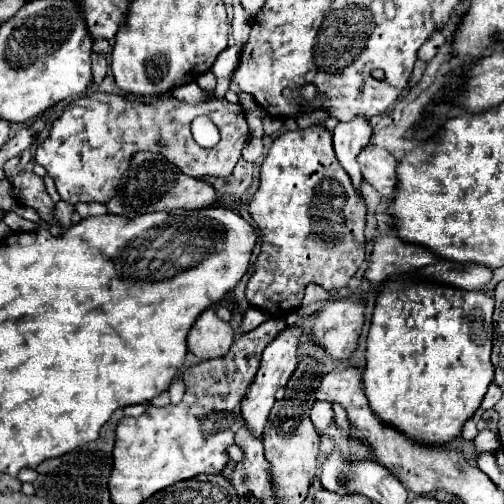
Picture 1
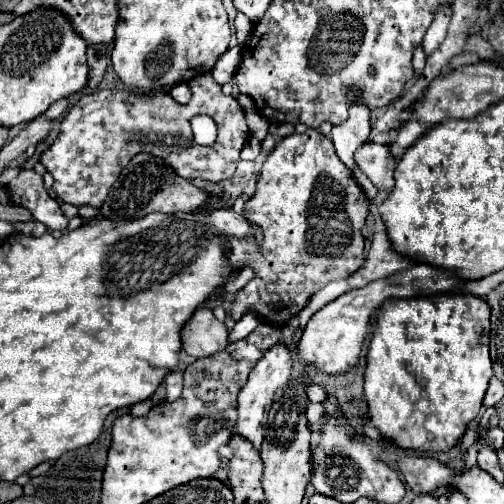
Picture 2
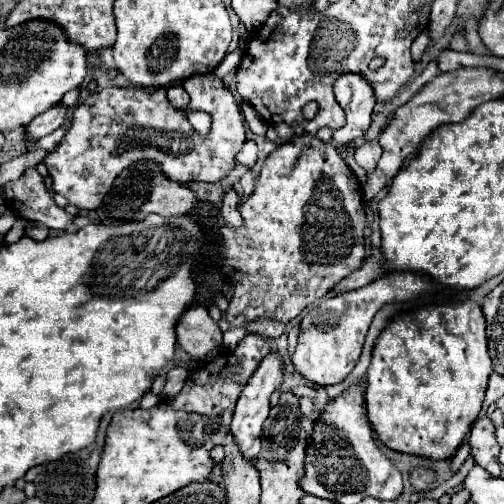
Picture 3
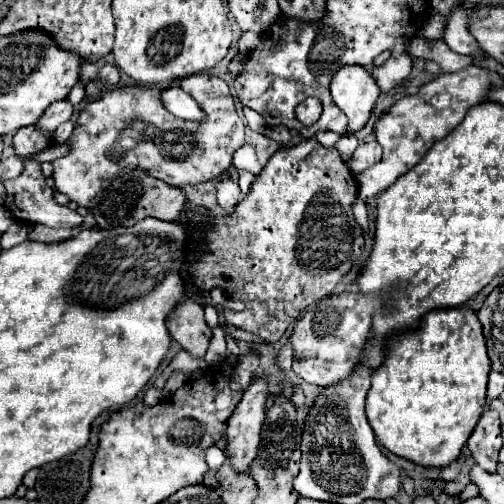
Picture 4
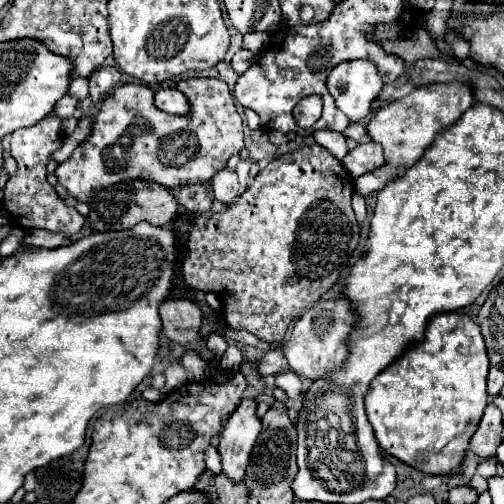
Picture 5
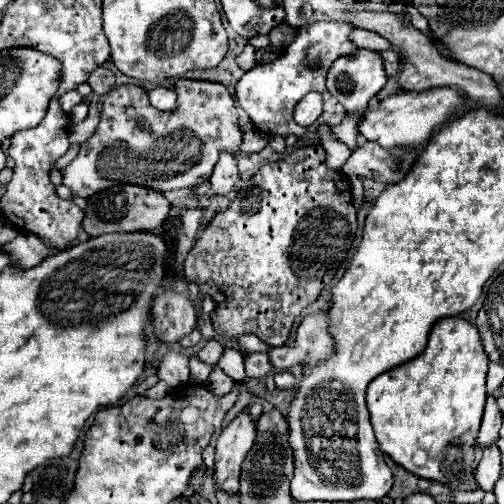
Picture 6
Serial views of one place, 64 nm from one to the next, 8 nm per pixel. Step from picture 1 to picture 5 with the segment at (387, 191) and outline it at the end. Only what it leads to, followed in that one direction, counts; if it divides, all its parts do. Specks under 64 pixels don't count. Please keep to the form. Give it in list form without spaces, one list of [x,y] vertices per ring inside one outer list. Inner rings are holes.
[[[376,142],[358,144],[342,160],[342,166],[348,170],[348,174],[352,178],[358,178],[362,174],[374,172],[374,170],[378,170],[384,164],[386,164],[386,160],[384,160],[384,154],[382,154],[382,146],[376,144]]]

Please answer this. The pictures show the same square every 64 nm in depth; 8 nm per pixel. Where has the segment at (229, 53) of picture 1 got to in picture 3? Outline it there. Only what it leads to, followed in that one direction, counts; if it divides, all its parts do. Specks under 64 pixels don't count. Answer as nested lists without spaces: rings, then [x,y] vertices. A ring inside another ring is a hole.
[[[234,50],[234,52],[230,52],[222,62],[220,62],[220,66],[214,70],[216,72],[216,76],[226,76],[230,70],[234,70],[234,68],[238,68],[238,64],[240,64],[240,60],[242,60],[242,50]]]

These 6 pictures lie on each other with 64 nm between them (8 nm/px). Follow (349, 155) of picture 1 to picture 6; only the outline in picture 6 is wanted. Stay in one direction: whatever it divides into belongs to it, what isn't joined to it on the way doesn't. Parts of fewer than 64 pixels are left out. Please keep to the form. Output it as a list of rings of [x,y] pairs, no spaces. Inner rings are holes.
[[[360,48],[358,52],[350,52],[346,56],[340,56],[328,70],[326,76],[326,88],[332,96],[336,96],[340,100],[340,104],[348,110],[348,112],[356,112],[362,114],[368,108],[370,98],[374,98],[382,86],[386,84],[386,70],[382,64],[382,54],[374,52],[374,50],[366,50]]]

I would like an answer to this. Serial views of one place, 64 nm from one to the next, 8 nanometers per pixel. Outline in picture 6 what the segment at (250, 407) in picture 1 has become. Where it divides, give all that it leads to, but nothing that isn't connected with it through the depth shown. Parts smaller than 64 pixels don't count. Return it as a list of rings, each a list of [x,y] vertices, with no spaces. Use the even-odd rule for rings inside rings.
[[[246,410],[236,416],[220,434],[216,442],[216,462],[214,462],[214,490],[224,490],[228,494],[238,492],[240,464],[252,442],[256,438],[254,420]]]

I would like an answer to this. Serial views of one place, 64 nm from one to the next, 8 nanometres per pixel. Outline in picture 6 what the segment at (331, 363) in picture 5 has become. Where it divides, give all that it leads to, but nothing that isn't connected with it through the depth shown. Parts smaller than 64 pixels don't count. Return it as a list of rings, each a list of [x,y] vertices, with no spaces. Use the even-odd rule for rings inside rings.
[[[318,310],[318,312],[314,312],[314,314],[310,314],[302,320],[302,324],[298,326],[298,332],[296,332],[294,346],[270,348],[268,350],[268,360],[274,366],[274,370],[280,372],[280,370],[290,368],[290,366],[298,366],[298,364],[302,366],[304,362],[322,360],[324,356],[330,356],[330,354],[332,354],[332,338],[328,336],[328,310]]]

